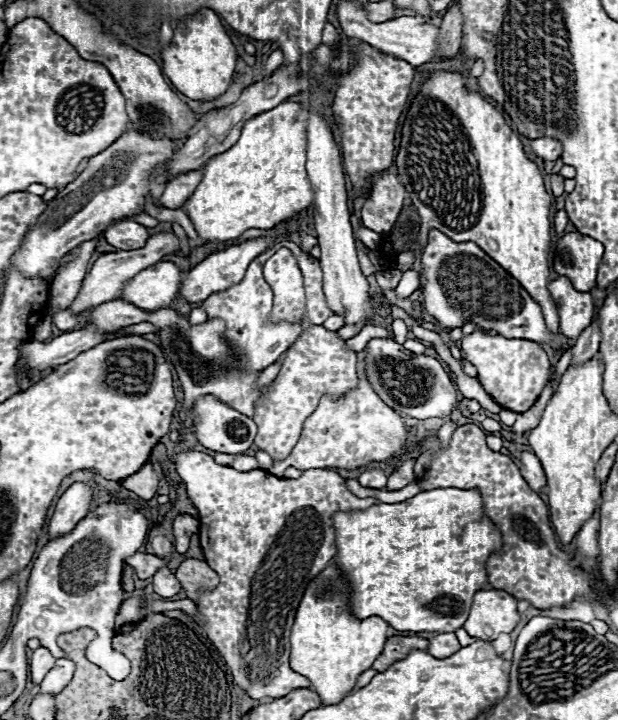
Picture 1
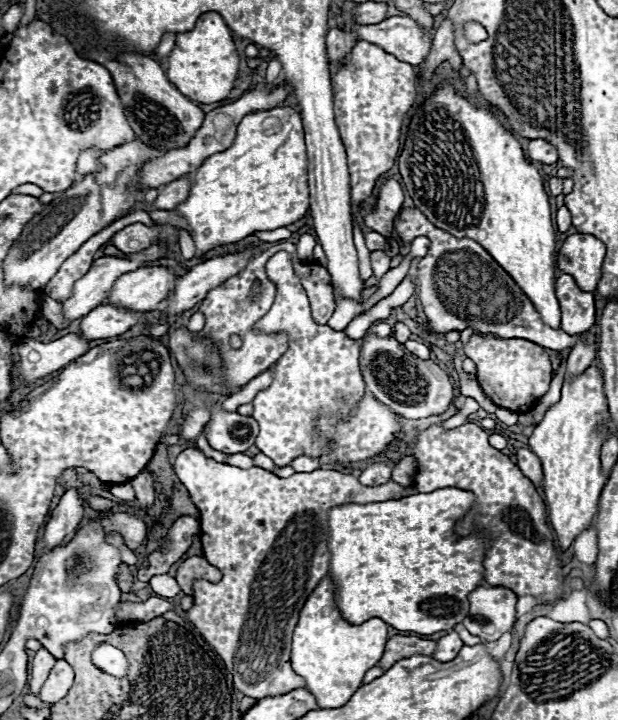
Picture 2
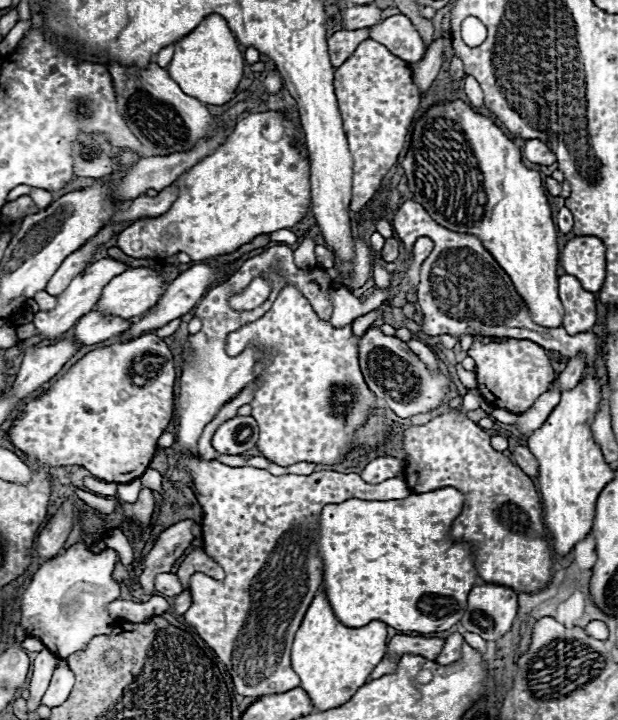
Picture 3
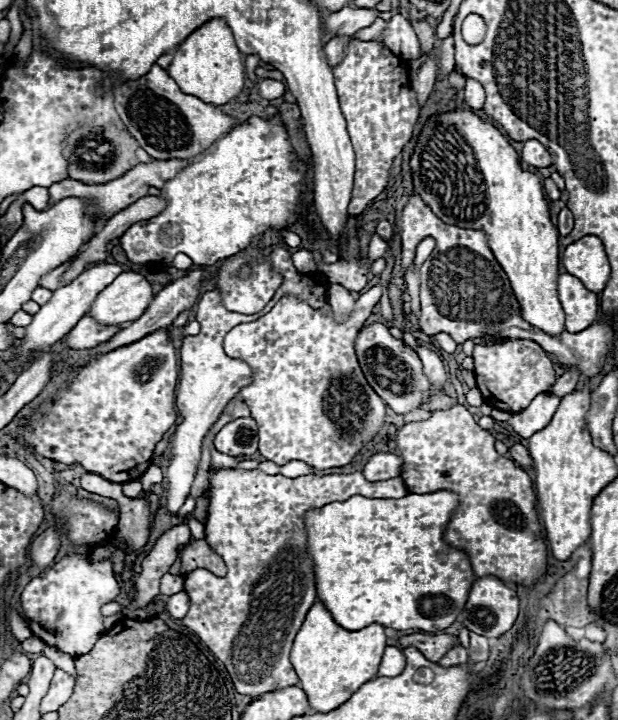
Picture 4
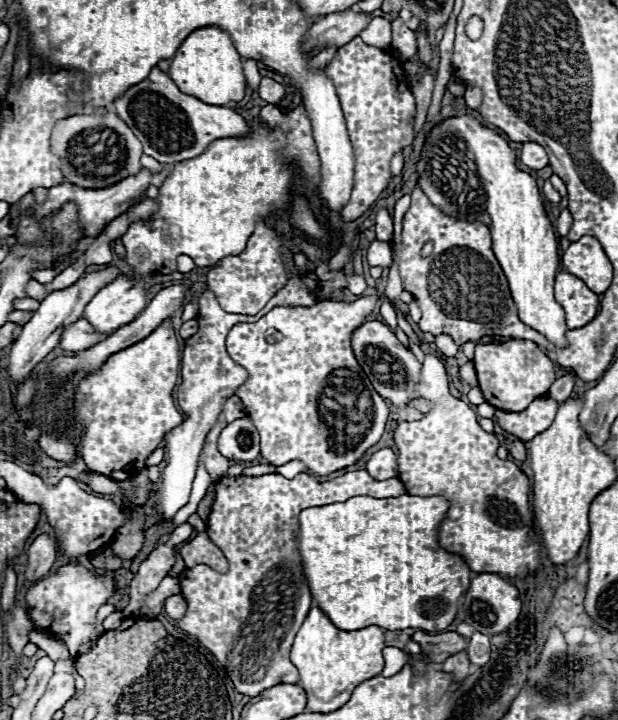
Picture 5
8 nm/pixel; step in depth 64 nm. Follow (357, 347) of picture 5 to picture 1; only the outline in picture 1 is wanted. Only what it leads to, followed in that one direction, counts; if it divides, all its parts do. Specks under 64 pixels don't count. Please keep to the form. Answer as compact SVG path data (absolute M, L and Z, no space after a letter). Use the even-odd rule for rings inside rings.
M372 338L366 346L366 376L374 392L402 416L426 420L444 418L456 408L456 388L442 368L430 356L416 356L392 338Z

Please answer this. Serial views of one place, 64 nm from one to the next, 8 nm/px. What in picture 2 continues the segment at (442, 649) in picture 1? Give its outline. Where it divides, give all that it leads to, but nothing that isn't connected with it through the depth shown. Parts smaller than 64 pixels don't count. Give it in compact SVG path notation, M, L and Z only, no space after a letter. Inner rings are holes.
M450 632L448 636L438 640L438 648L434 652L434 658L438 662L450 662L450 660L454 660L458 656L462 646L464 646L464 642L460 640L460 636L456 632Z

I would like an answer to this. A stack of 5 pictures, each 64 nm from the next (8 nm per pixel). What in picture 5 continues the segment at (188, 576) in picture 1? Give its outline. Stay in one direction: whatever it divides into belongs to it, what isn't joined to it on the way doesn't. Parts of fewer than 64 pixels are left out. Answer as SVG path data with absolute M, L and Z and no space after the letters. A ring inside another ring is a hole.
M206 532L196 534L188 544L184 544L180 548L180 556L186 562L186 568L192 568L194 564L208 564L218 572L226 572L228 568L228 560L222 550L208 538Z

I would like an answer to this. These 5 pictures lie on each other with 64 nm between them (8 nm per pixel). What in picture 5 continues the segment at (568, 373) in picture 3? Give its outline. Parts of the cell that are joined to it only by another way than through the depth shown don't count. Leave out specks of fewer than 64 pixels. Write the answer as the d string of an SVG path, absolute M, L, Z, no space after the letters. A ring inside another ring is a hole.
M572 374L562 376L562 378L558 378L558 380L550 386L550 390L548 390L548 398L556 400L558 404L562 404L562 402L566 402L566 400L570 398L572 388L574 388L574 376L572 376Z

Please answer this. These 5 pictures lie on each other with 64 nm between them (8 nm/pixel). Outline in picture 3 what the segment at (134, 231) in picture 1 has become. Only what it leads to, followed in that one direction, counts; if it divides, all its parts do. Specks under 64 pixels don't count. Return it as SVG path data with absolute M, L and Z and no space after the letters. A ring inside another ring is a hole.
M282 112L250 114L240 120L232 134L218 146L218 150L196 166L186 170L174 182L178 198L168 212L158 218L136 220L118 234L118 248L132 258L168 258L186 252L194 262L208 262L222 254L232 254L240 246L252 242L260 234L270 234L282 228L292 228L302 220L310 206L310 166L302 146L294 146L294 132L298 128L284 118Z

